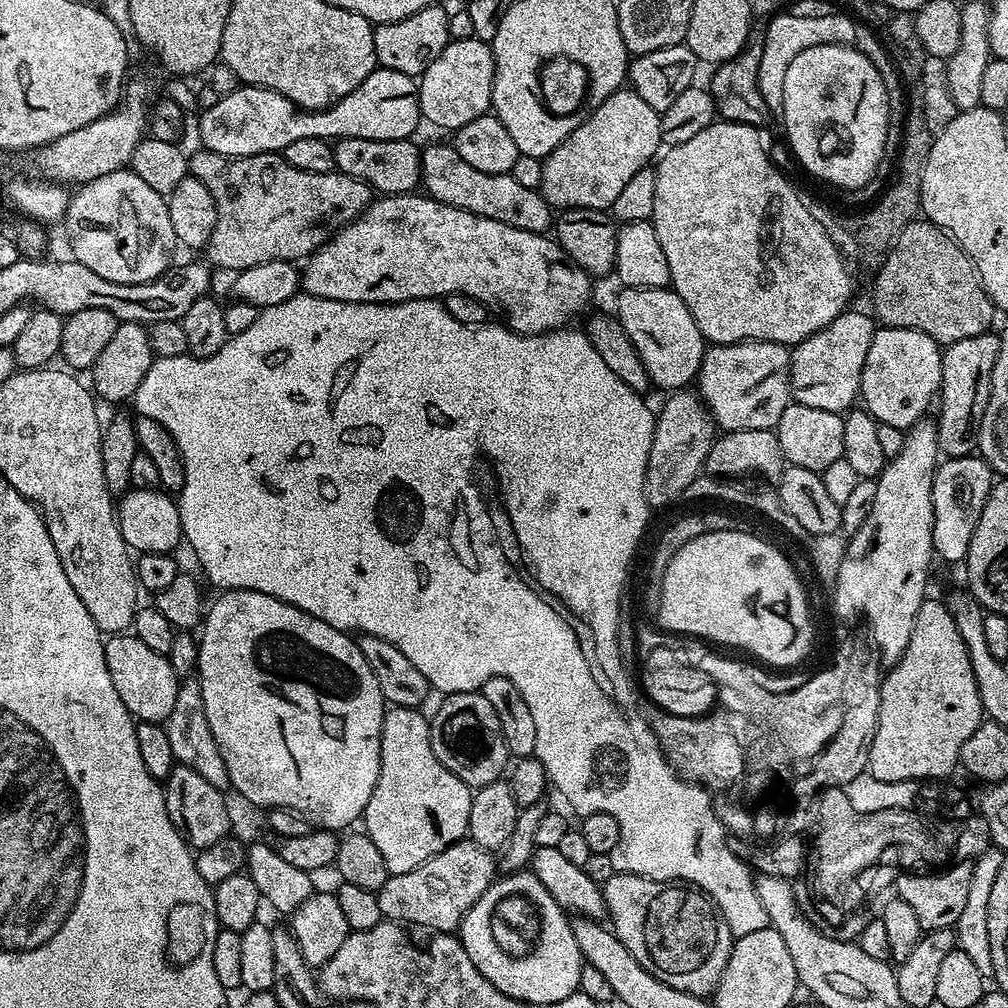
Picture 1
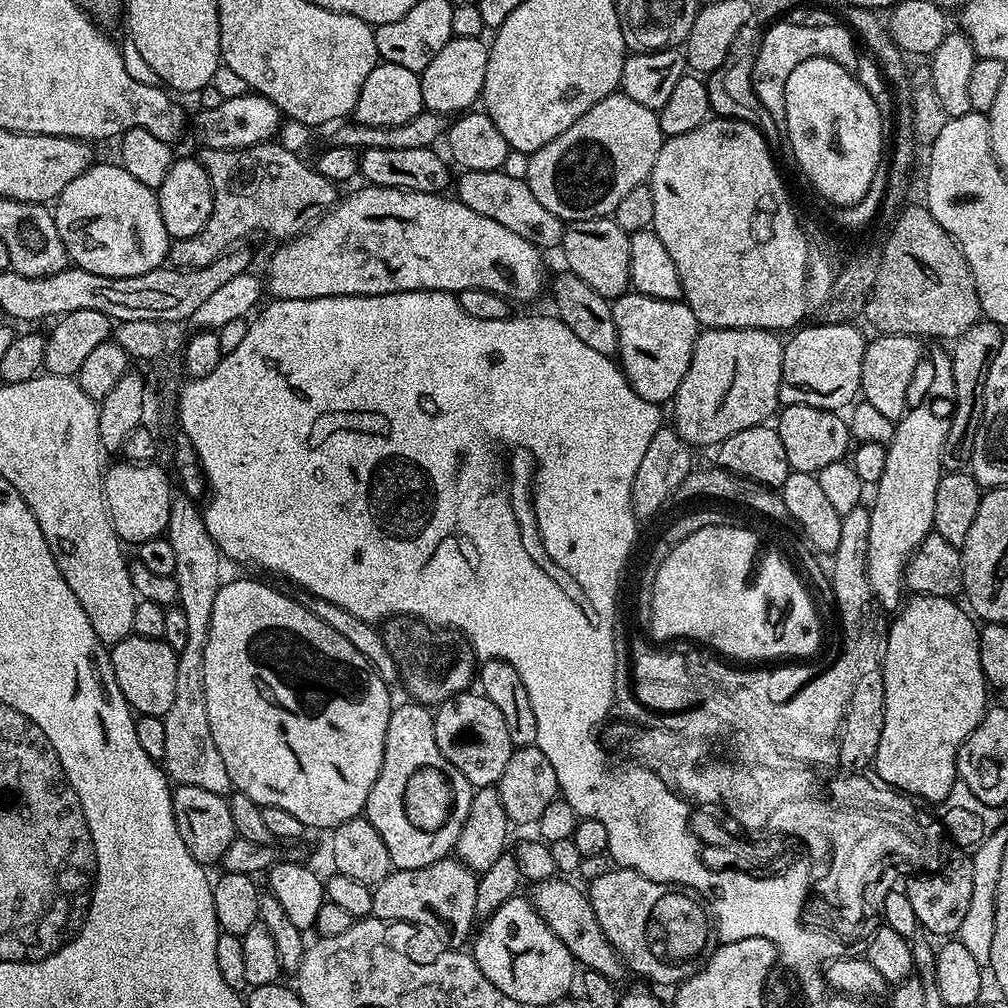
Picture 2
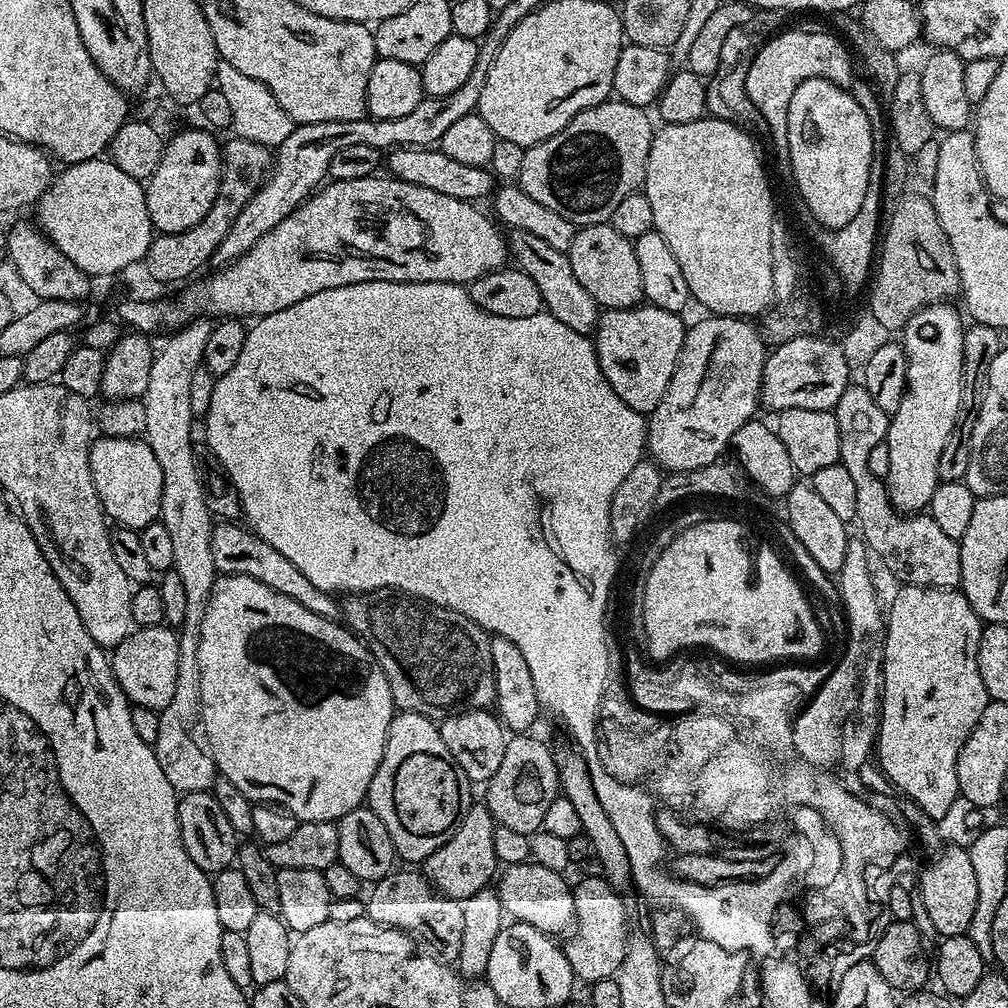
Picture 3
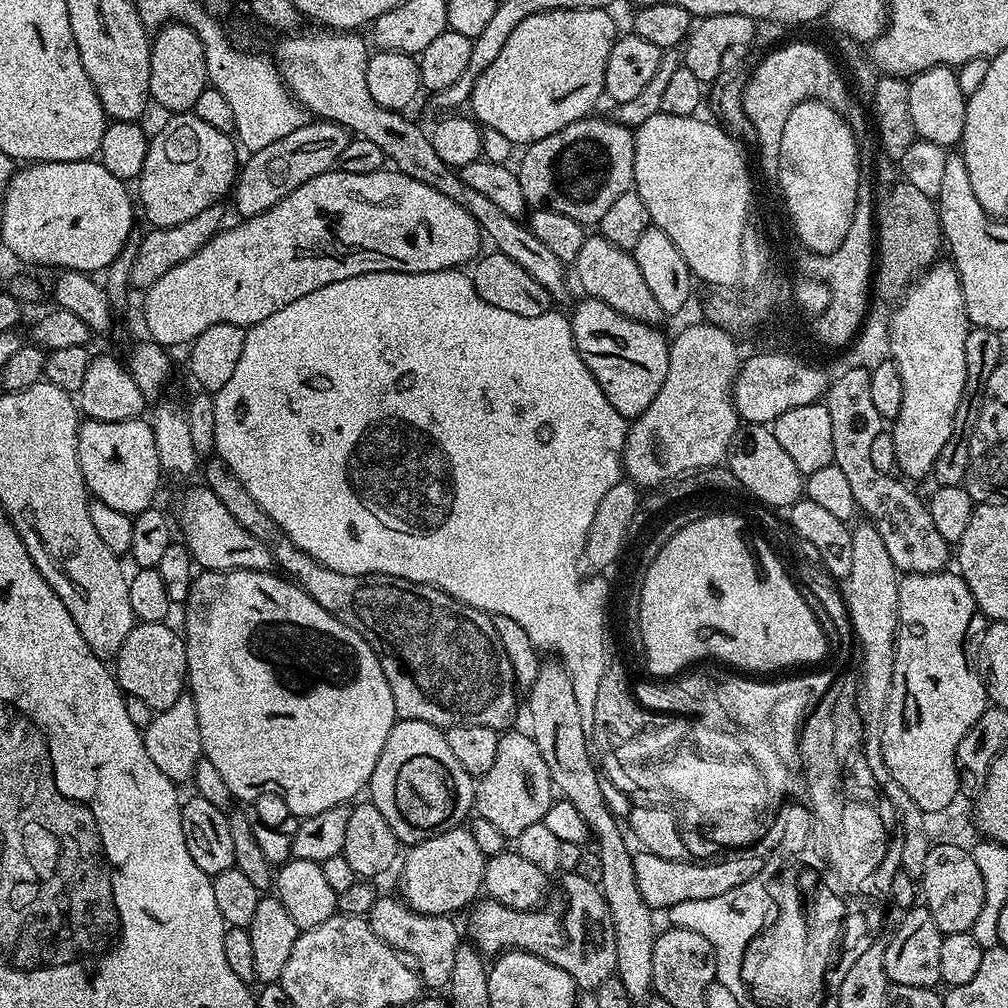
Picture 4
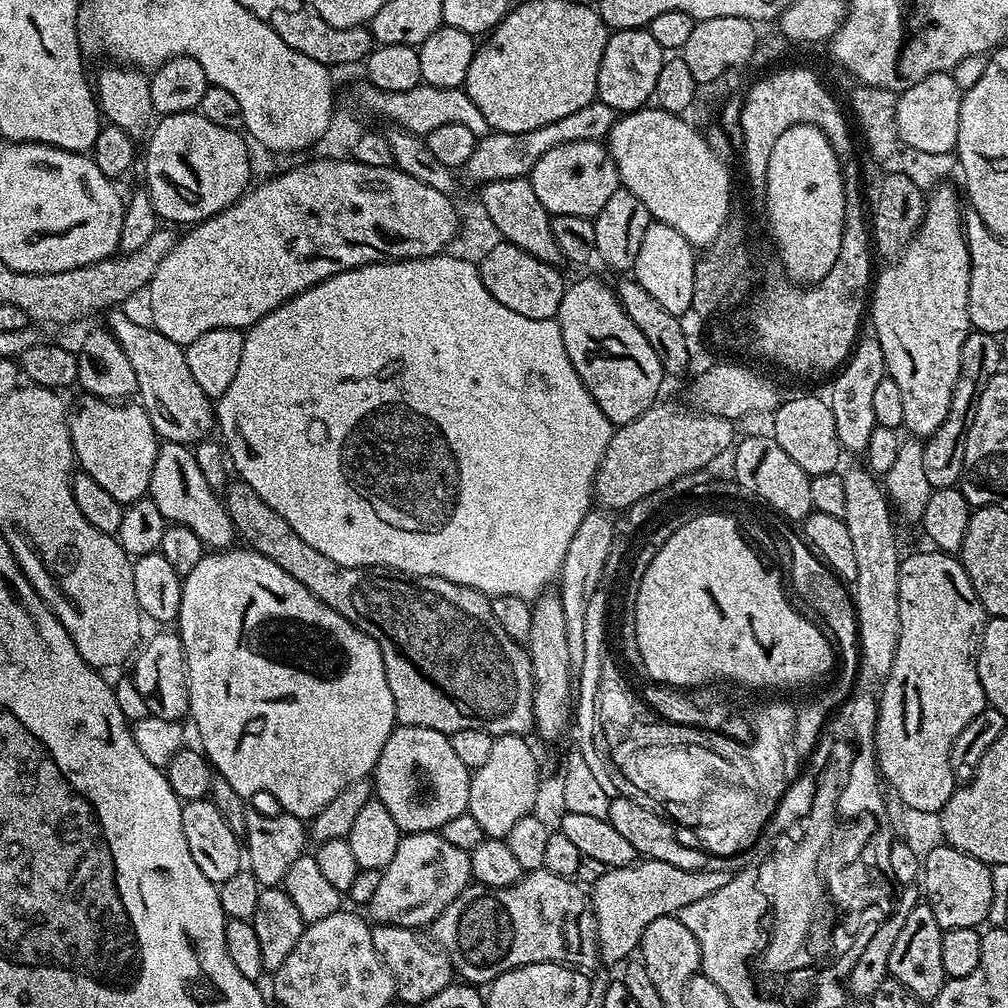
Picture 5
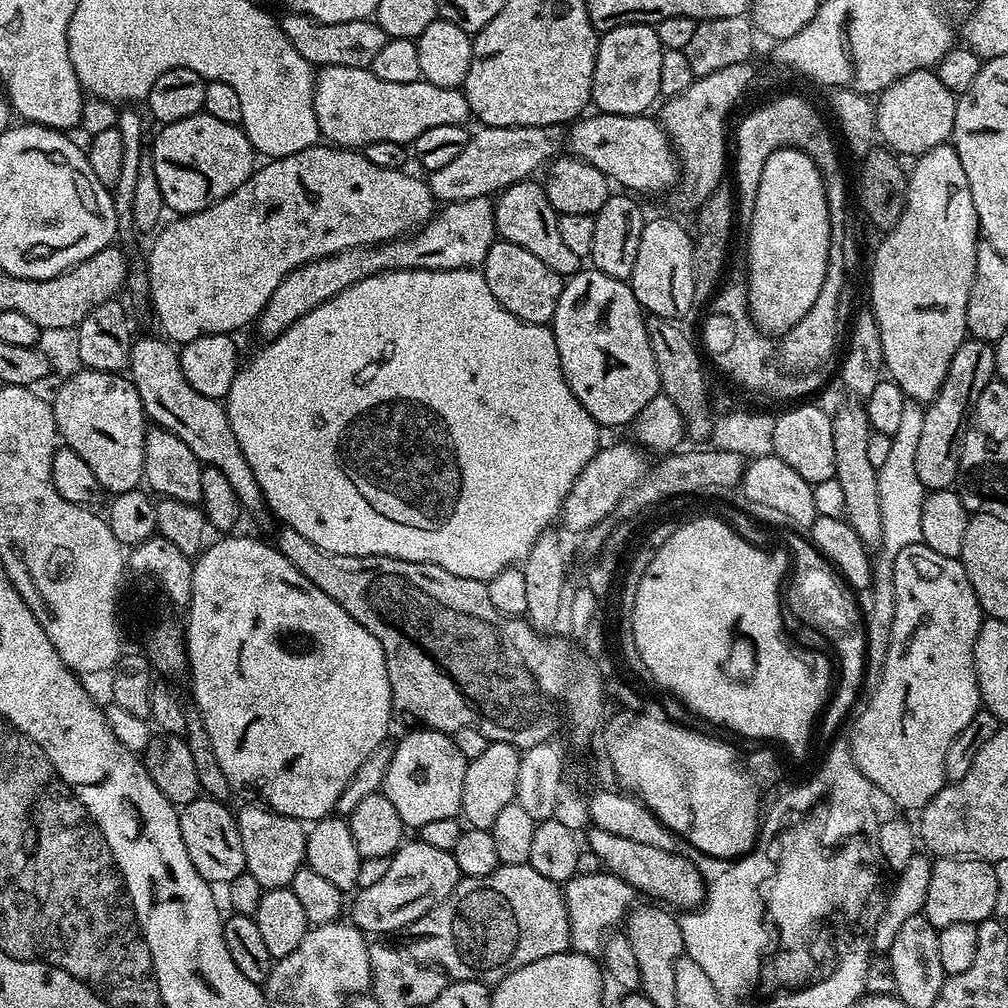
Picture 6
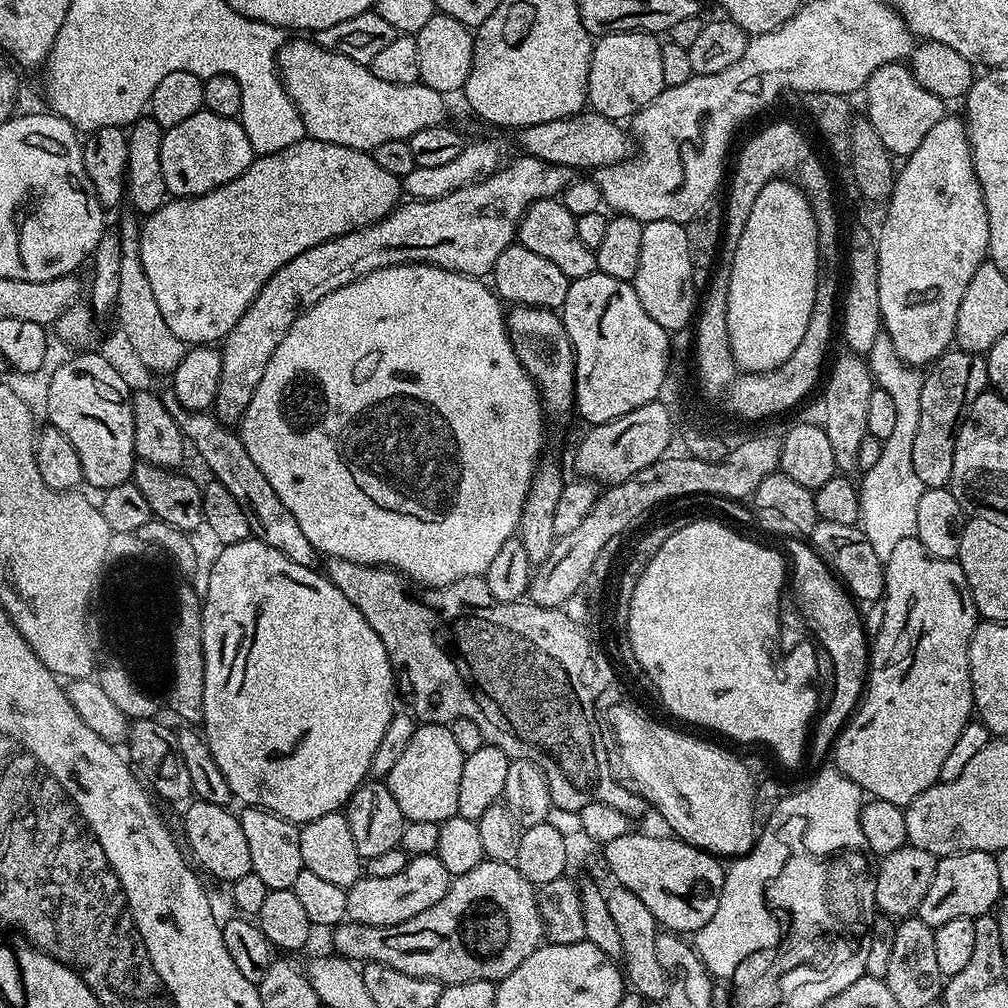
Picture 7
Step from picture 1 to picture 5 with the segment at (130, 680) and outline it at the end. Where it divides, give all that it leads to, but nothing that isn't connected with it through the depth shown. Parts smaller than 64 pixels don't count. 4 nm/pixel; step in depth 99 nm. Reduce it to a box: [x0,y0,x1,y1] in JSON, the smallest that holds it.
[130,630,189,721]

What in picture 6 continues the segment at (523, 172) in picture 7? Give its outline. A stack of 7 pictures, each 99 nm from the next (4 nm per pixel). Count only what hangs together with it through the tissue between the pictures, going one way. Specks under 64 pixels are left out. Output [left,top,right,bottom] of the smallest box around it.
[258,196,498,338]

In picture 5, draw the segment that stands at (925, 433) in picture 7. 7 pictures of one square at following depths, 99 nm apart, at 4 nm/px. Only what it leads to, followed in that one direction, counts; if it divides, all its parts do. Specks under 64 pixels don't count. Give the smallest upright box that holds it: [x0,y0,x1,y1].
[922,331,1001,490]

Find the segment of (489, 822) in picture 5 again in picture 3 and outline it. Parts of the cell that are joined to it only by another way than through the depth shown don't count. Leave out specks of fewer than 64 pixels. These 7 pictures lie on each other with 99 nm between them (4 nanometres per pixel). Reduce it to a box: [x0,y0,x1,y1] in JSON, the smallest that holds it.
[482,734,560,836]

